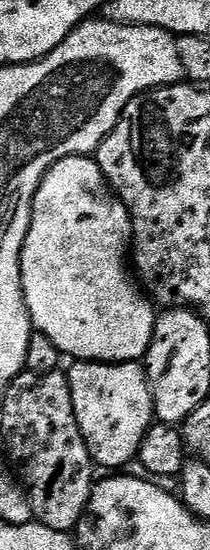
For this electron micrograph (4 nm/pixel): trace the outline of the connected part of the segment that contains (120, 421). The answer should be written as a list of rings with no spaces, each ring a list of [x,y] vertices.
[[[77,361],[72,364],[73,368],[68,368],[69,388],[71,389],[71,405],[75,409],[75,421],[79,425],[79,429],[83,433],[83,441],[89,450],[89,456],[92,457],[94,464],[98,468],[101,467],[121,467],[117,469],[125,469],[130,466],[138,458],[138,451],[141,442],[146,433],[148,433],[151,424],[154,422],[153,413],[153,394],[149,388],[149,376],[145,374],[145,368],[140,362],[132,363],[95,363],[92,361]]]

